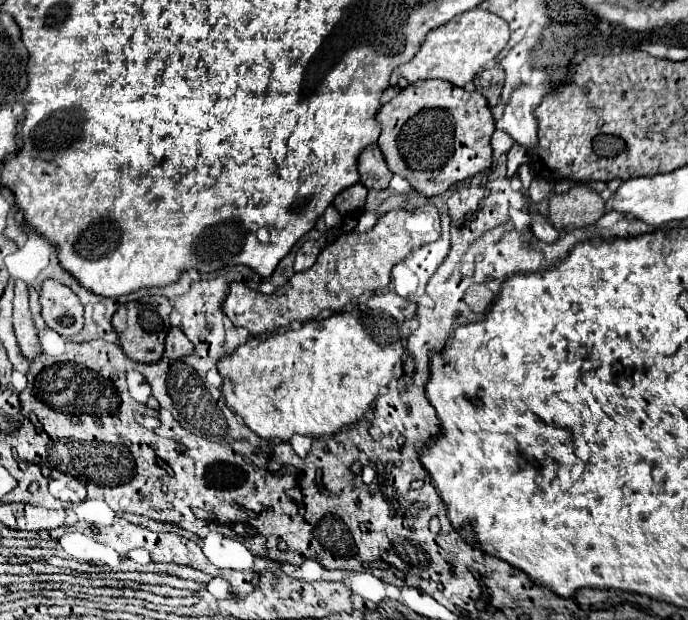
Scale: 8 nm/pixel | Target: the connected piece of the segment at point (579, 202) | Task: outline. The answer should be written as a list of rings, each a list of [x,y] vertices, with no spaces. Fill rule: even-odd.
[[[575,185],[563,195],[549,199],[549,223],[555,229],[581,229],[595,225],[605,213],[605,201],[587,185]]]

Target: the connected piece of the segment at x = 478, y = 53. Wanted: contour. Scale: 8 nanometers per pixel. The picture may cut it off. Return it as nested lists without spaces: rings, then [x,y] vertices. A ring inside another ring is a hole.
[[[473,9],[467,13],[461,13],[459,17],[453,17],[447,25],[433,29],[425,43],[421,45],[419,53],[405,65],[401,65],[401,75],[413,83],[419,79],[447,79],[447,81],[455,81],[455,85],[465,87],[465,83],[473,81],[475,75],[487,65],[491,63],[501,49],[507,45],[509,41],[509,25],[505,19],[501,19],[499,15],[489,13],[487,9]]]

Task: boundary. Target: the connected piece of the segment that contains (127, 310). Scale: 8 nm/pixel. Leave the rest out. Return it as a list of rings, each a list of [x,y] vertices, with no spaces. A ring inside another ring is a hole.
[[[159,297],[159,299],[151,299],[151,303],[147,301],[133,301],[127,305],[121,305],[119,311],[113,317],[113,329],[119,335],[119,345],[123,349],[123,353],[137,363],[157,363],[163,357],[163,345],[165,345],[165,337],[171,329],[171,321],[169,321],[169,313],[171,313],[171,301],[167,297]]]

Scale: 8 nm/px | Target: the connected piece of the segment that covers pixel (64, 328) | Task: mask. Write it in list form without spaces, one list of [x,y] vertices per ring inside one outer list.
[[[57,281],[43,283],[41,317],[63,337],[73,337],[83,329],[83,305],[79,297]]]

